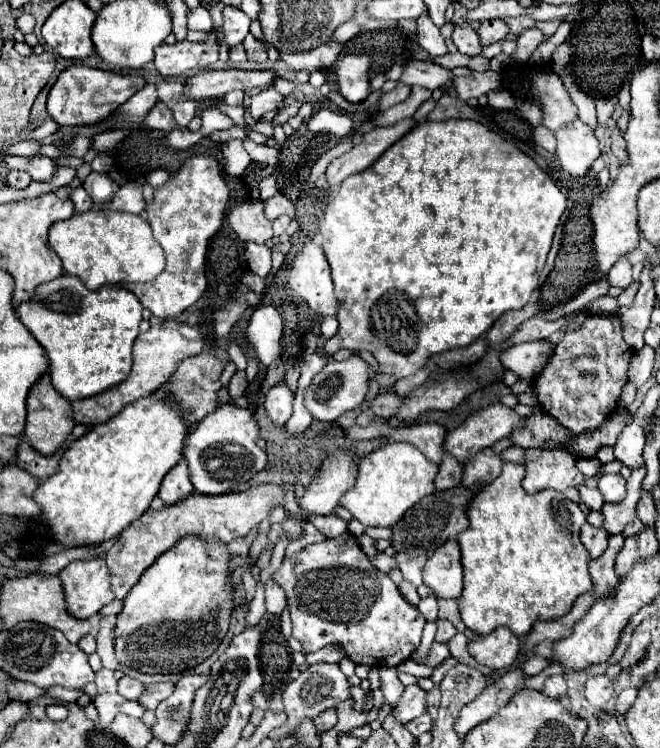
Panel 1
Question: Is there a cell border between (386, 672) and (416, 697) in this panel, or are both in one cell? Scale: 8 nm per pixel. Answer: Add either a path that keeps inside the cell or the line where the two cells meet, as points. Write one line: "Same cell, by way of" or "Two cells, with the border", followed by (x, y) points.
Two cells, with the border (391, 708), (394, 707), (396, 705), (396, 702), (399, 702), (399, 699), (403, 696), (405, 687)

